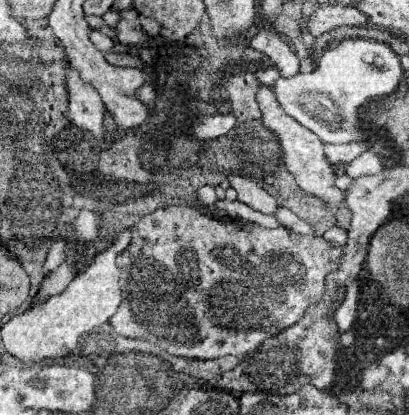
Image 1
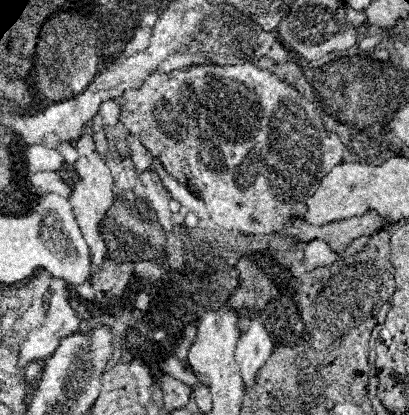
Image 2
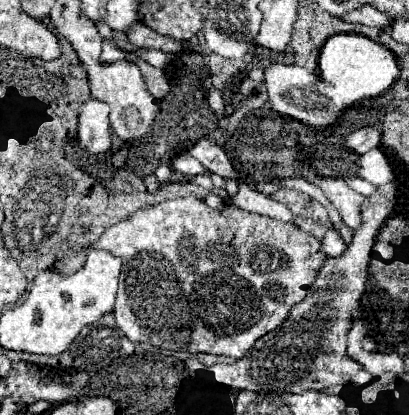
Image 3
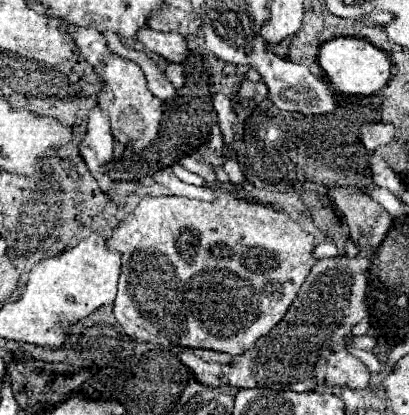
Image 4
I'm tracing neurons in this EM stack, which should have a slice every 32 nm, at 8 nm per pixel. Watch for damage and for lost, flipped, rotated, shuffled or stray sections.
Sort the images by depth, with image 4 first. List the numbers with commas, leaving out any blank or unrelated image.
4, 3, 2, 1

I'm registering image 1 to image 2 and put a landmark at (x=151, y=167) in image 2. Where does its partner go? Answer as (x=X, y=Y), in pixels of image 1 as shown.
(x=271, y=214)

